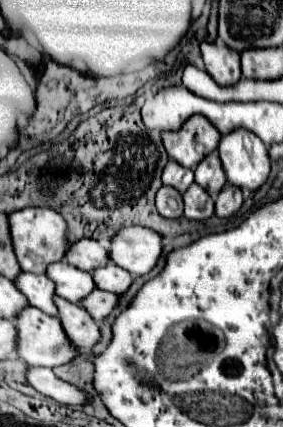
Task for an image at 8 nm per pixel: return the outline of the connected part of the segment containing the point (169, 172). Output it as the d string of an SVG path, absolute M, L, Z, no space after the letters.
M169 161L163 169L163 185L171 185L185 193L185 189L193 183L193 171L187 167L179 167L177 161Z

